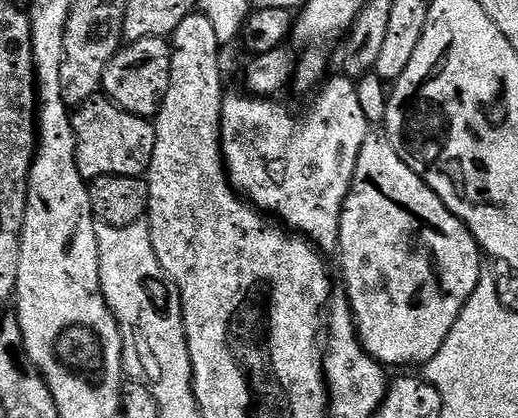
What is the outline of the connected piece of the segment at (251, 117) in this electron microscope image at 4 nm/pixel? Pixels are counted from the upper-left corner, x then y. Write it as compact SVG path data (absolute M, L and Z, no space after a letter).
M328 77L310 99L311 107L300 114L286 110L279 100L270 97L254 97L247 92L224 93L219 121L219 145L223 148L223 165L231 186L256 210L267 216L276 214L288 231L298 232L323 252L338 247L342 208L353 184L358 154L369 135L361 100L357 100L356 83L350 77L338 77Z

